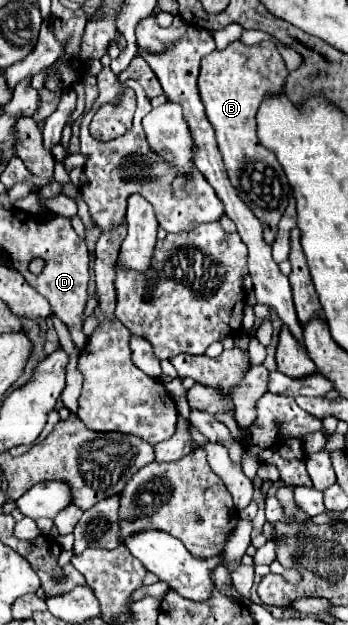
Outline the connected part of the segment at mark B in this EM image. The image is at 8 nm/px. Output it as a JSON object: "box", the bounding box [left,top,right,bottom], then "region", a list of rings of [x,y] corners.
{"box":[197,40,289,244],"region":[[[235,40],[225,50],[213,50],[201,60],[197,82],[199,96],[205,106],[207,120],[215,130],[229,180],[235,186],[239,198],[263,224],[263,238],[267,244],[273,244],[277,222],[287,208],[289,184],[275,154],[263,148],[255,134],[255,114],[265,94],[281,92],[287,74],[285,62],[273,42],[247,46],[241,40]]]}

